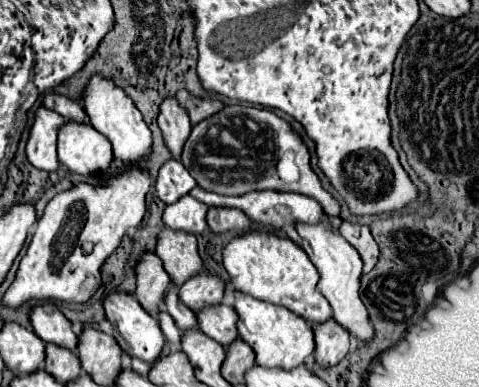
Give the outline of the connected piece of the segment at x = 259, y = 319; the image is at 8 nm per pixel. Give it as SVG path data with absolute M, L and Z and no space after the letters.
M235 292L233 308L237 312L239 336L253 348L259 366L289 370L289 368L303 364L305 358L309 354L313 354L313 350L315 350L313 328L299 314L295 314L287 308L269 304L269 302L261 302L253 296L245 296L241 292Z

